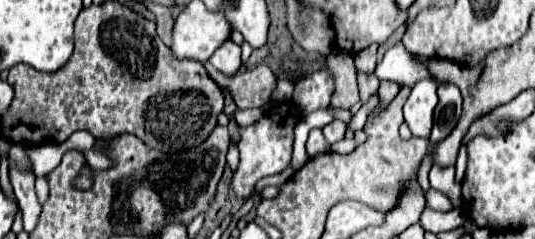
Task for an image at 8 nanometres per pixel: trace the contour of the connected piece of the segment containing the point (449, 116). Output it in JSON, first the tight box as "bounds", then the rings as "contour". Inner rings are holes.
{"bounds":[430,84,462,142],"contour":[[[454,84],[438,86],[438,98],[440,98],[440,102],[434,110],[434,128],[432,128],[432,136],[430,136],[432,142],[446,138],[452,132],[452,128],[458,122],[460,112],[462,112],[462,96],[458,92],[458,86],[454,86]]]}

